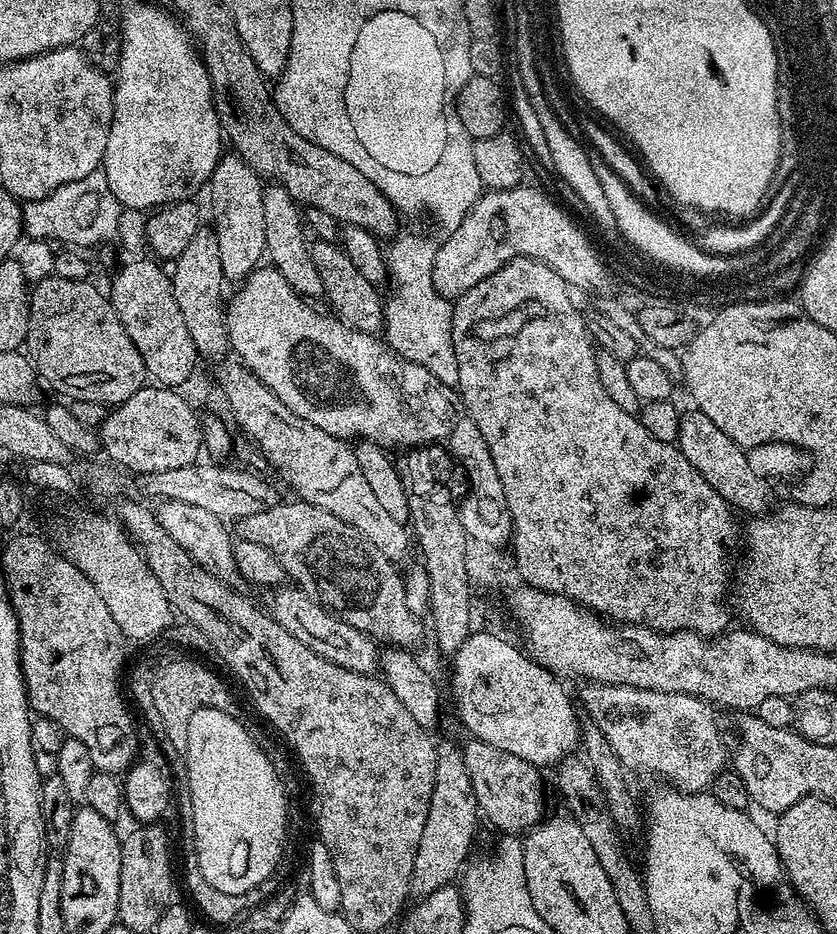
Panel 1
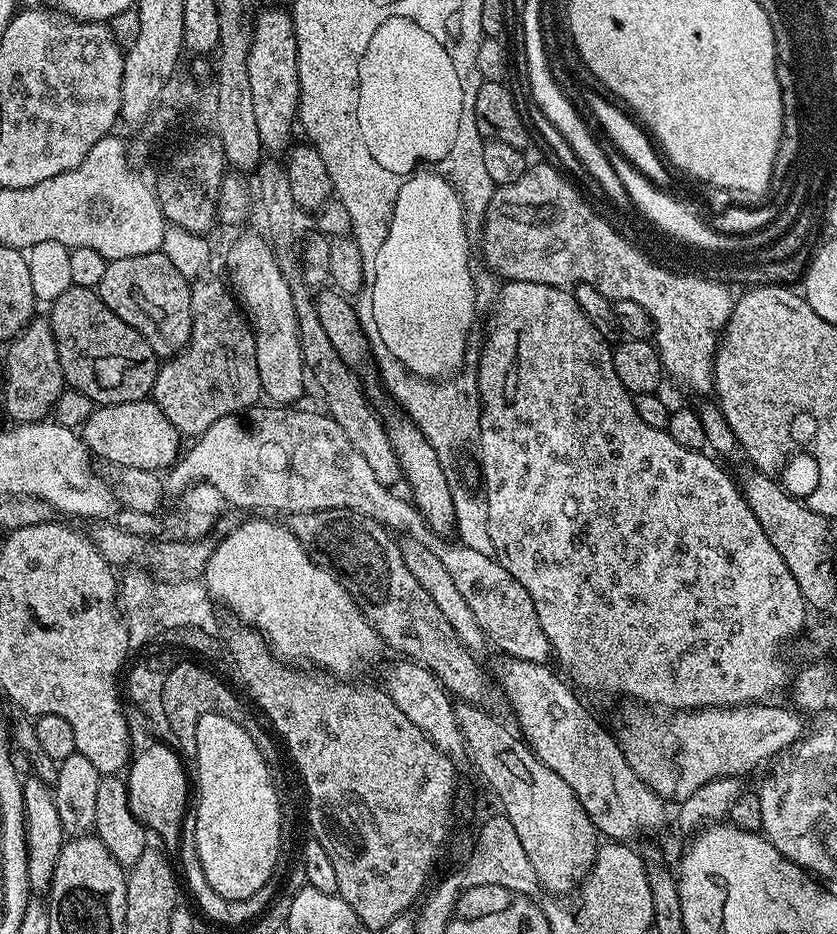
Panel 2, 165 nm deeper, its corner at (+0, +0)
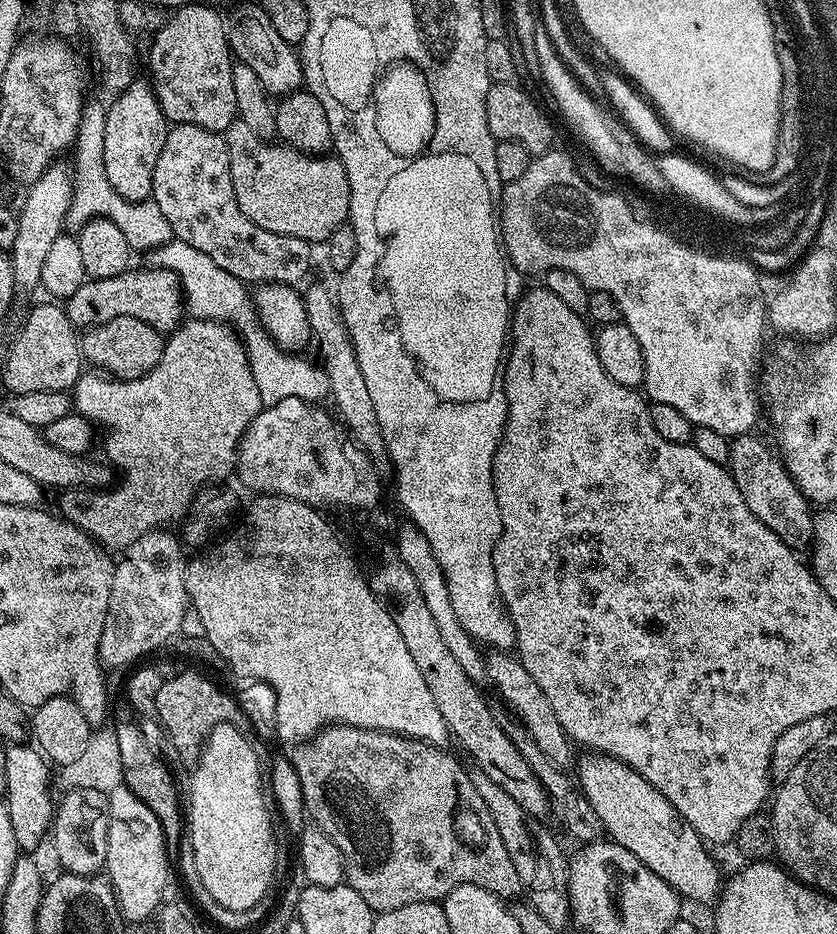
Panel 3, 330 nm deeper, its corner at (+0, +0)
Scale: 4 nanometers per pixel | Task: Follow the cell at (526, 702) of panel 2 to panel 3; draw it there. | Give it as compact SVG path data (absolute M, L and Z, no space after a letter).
M584 754L575 765L574 776L578 781L579 791L590 802L590 806L594 806L594 814L598 814L600 825L604 827L612 842L628 848L634 857L658 874L658 877L668 883L685 901L697 900L700 904L711 905L719 897L722 891L722 875L720 876L719 866L708 857L709 849L702 843L700 835L681 818L678 810L674 810L668 799L657 788L650 786L650 782L646 782L642 774L638 774L613 756Z

